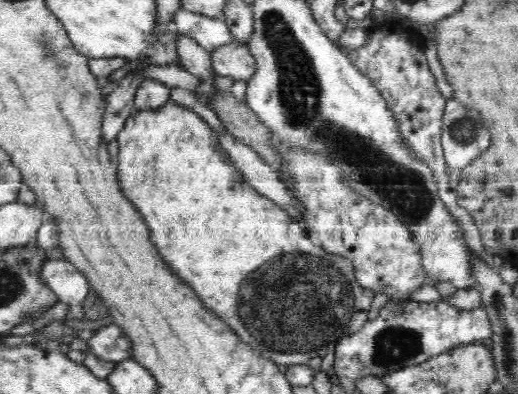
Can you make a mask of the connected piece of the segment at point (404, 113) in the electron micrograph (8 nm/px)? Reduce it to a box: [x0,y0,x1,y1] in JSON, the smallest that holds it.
[347,17,494,268]

